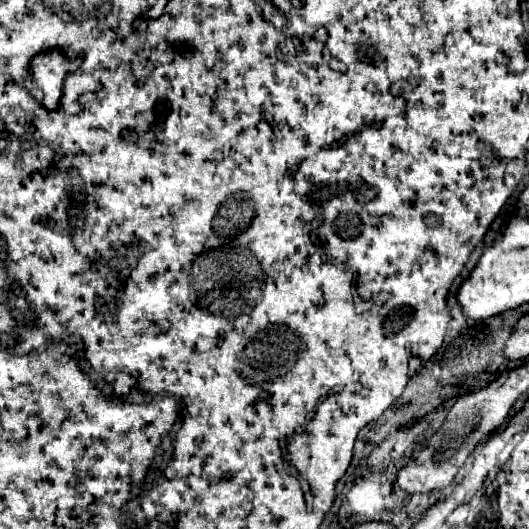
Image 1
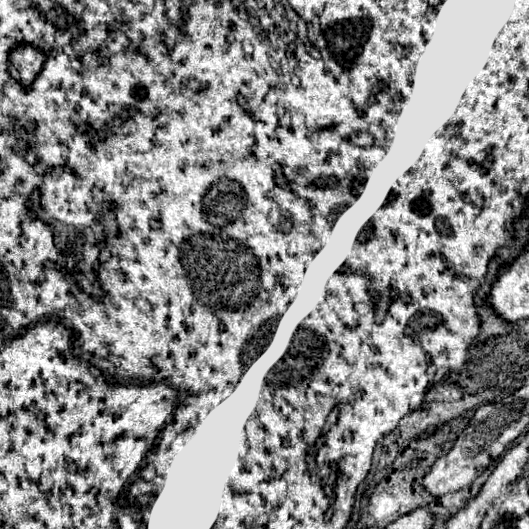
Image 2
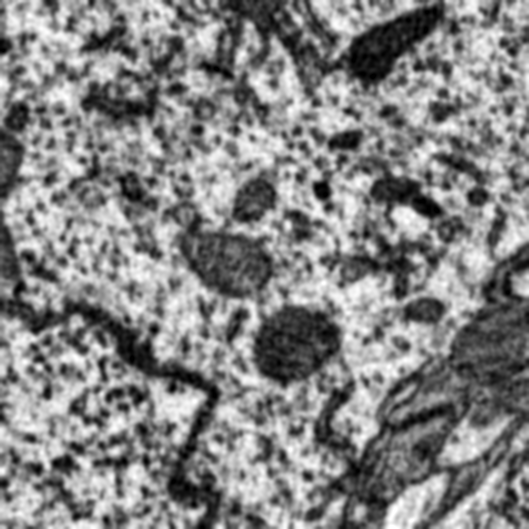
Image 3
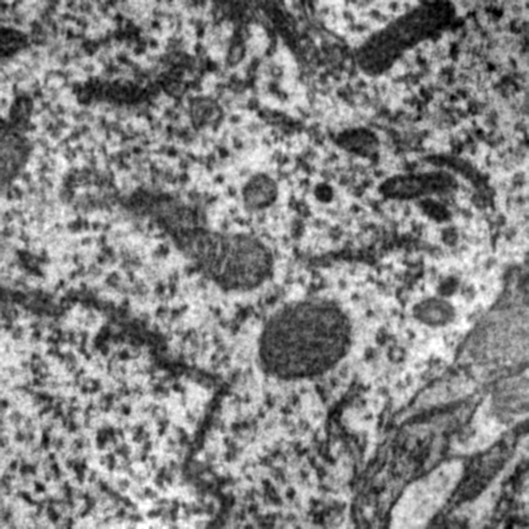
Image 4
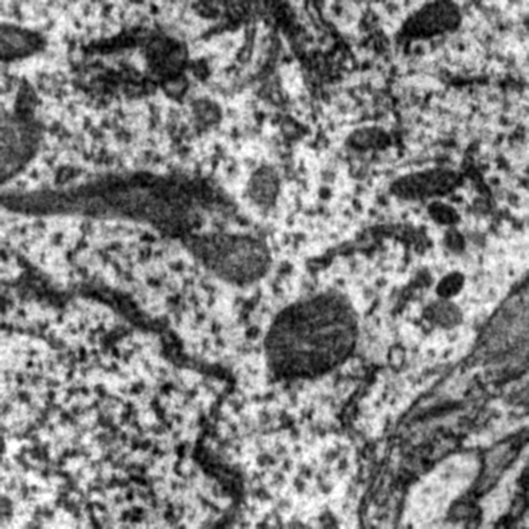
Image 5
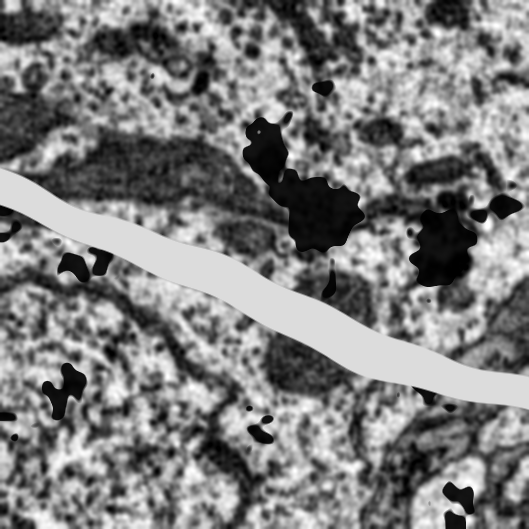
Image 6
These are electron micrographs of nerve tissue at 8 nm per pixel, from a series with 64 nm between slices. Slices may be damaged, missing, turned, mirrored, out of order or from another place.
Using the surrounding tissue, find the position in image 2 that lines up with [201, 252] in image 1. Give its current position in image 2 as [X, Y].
[190, 247]

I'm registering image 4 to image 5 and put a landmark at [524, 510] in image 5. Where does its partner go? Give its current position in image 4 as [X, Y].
[524, 510]

